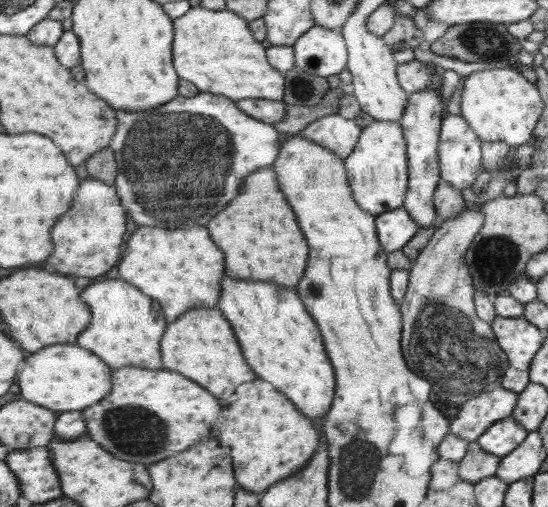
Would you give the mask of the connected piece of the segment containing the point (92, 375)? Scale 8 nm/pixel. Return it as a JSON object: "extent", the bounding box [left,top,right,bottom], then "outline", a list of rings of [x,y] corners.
{"extent":[20,343,114,414],"outline":[[[78,343],[57,344],[33,354],[20,374],[22,394],[30,402],[52,408],[61,414],[73,410],[84,411],[84,408],[104,400],[110,392],[113,393],[114,369],[93,350]]]}

